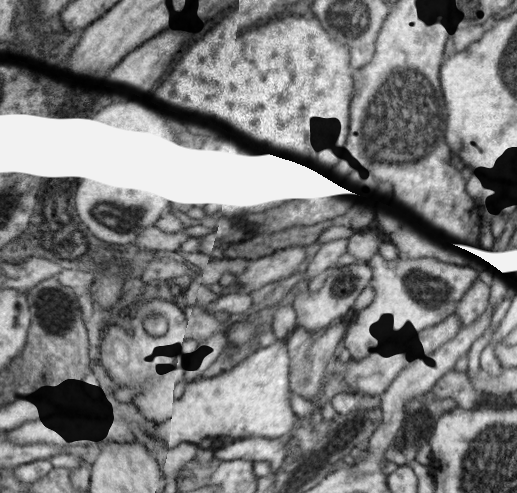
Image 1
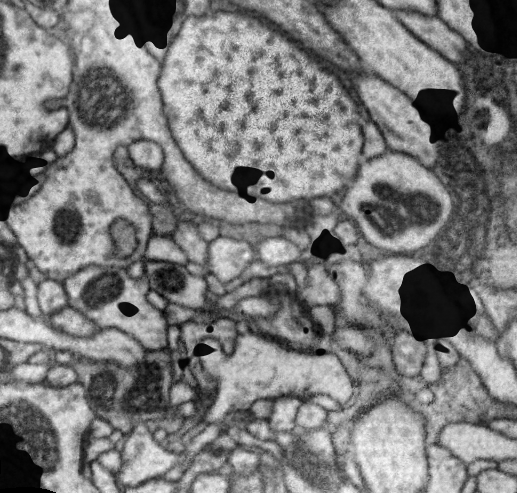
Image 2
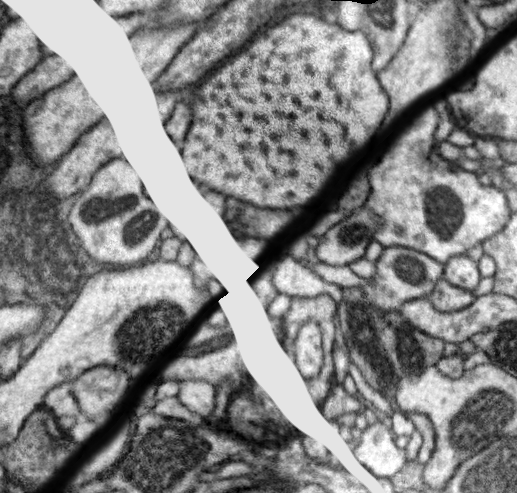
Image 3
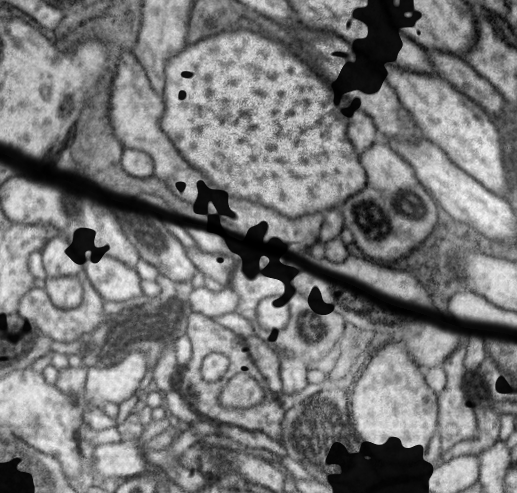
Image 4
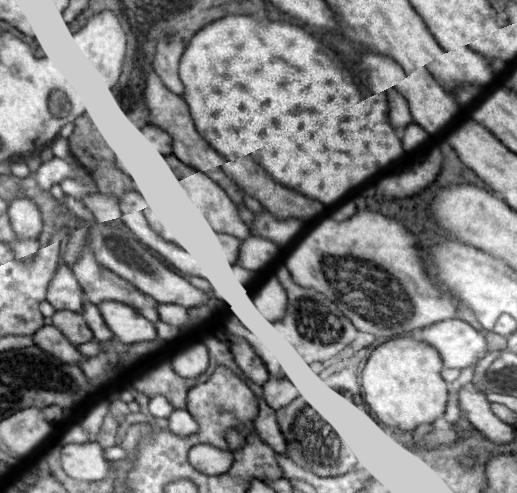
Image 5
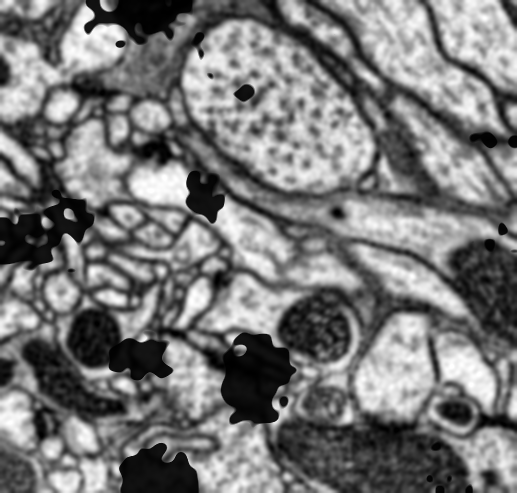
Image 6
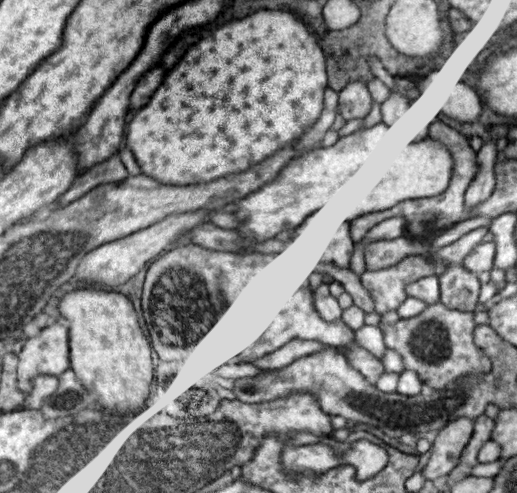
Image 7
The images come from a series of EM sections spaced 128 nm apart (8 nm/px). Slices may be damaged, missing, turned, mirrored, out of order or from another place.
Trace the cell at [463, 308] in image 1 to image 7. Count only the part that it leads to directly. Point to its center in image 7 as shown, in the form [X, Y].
[480, 259]

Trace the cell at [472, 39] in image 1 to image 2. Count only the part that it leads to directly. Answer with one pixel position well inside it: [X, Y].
[48, 19]

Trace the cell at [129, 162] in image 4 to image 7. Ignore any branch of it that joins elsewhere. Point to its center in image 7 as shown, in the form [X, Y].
[355, 100]

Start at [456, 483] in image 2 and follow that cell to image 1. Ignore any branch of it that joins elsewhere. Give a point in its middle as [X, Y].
[80, 479]

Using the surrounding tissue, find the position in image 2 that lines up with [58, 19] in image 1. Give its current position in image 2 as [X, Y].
[454, 34]

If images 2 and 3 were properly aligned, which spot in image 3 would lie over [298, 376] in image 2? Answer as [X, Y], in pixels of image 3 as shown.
[189, 370]

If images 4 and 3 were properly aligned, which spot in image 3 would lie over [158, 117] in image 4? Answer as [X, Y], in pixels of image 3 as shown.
[381, 110]

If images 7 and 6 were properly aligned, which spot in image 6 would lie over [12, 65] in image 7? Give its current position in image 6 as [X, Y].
[496, 71]

